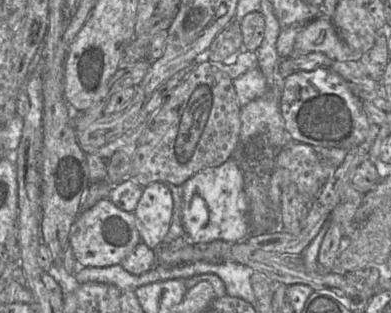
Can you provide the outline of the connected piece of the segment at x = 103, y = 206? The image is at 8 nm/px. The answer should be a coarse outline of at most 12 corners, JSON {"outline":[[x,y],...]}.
{"outline":[[108,198],[80,211],[80,267],[120,264],[141,242],[135,215]]}

